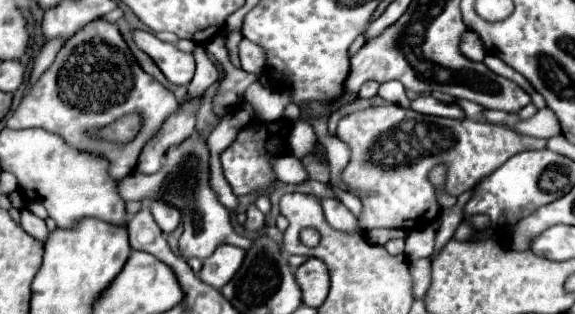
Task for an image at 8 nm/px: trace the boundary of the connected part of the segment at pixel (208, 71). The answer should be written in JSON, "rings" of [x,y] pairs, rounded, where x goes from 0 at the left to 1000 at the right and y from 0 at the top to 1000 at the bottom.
{"rings":[[[344,146],[341,166],[337,166],[337,185],[341,185],[341,236],[334,248],[334,261],[327,268],[327,293],[330,299],[348,299],[351,287],[358,287],[362,274],[383,261],[383,229],[379,217],[369,204],[369,191],[362,185],[358,172],[358,153],[355,146]]]}

